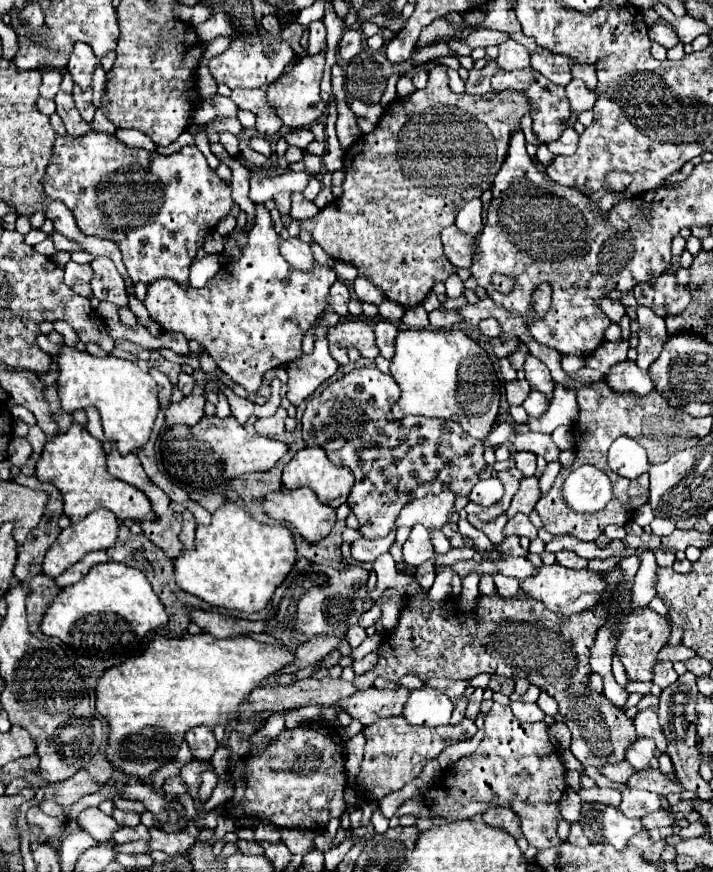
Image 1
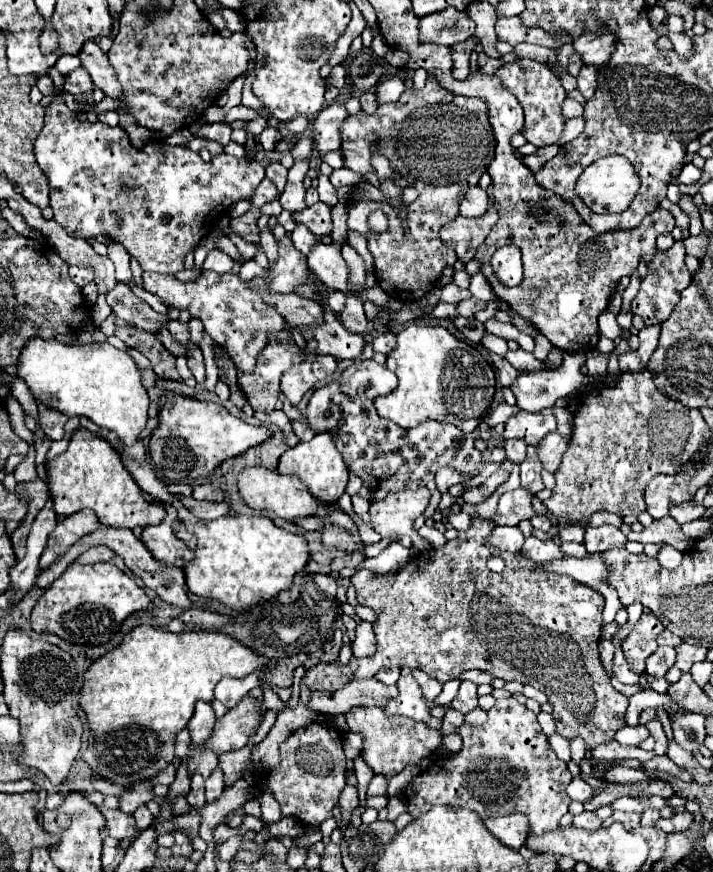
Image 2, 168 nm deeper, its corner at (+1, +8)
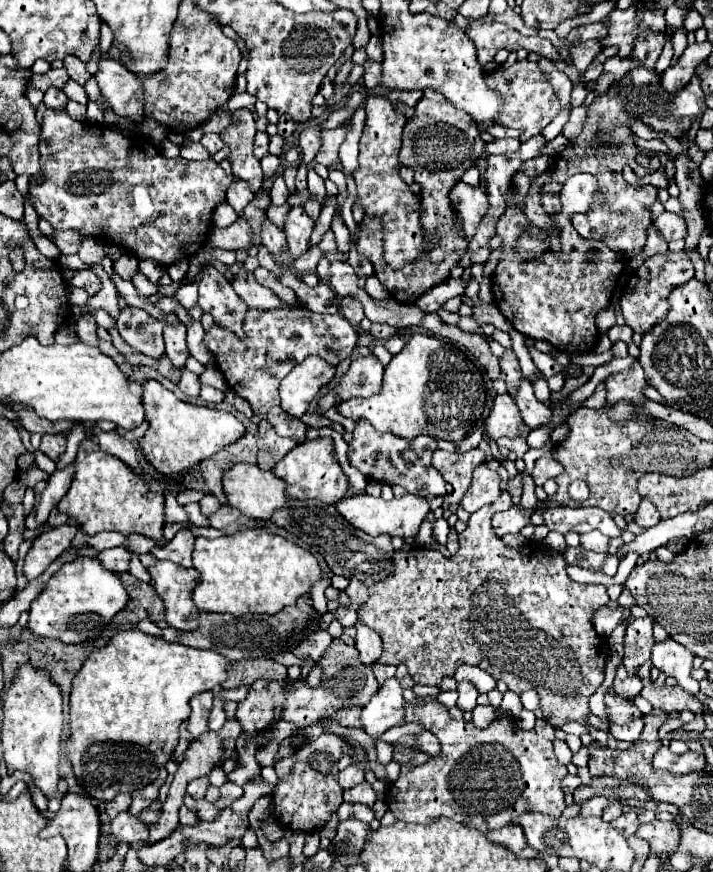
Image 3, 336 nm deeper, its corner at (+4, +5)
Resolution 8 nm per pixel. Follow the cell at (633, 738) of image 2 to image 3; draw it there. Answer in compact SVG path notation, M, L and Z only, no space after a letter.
M636 718L636 720L626 722L626 724L610 722L610 734L616 740L626 740L626 742L636 742L642 734L642 728L644 728L644 718Z

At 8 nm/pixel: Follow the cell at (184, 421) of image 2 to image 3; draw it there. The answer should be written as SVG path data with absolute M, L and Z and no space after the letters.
M146 380L142 384L142 404L150 426L146 434L138 440L140 452L160 474L186 472L200 460L210 458L244 434L244 426L234 414L186 404L156 380Z

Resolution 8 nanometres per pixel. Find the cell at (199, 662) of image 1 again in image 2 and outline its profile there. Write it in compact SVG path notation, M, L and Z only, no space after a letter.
M151 625L135 627L117 649L99 657L85 671L85 685L79 703L87 713L91 737L83 759L99 777L105 777L113 783L135 783L157 775L173 761L175 735L185 729L193 717L195 703L211 703L213 689L225 675L245 677L255 669L267 667L269 661L269 657L255 653L251 647L245 647L235 637L221 631L171 633Z

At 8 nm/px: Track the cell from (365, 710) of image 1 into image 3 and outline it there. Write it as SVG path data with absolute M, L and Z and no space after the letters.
M332 640L332 644L326 648L326 652L320 656L318 666L322 668L322 682L320 686L312 688L306 684L306 678L298 678L290 684L290 680L256 680L244 702L238 702L236 708L236 720L240 722L244 732L262 732L270 728L278 720L294 722L296 726L304 728L314 722L318 722L324 716L330 716L332 712L338 712L340 708L348 706L364 706L368 700L376 694L378 682L372 674L372 668L360 662L360 654L356 646L348 646L342 640Z

